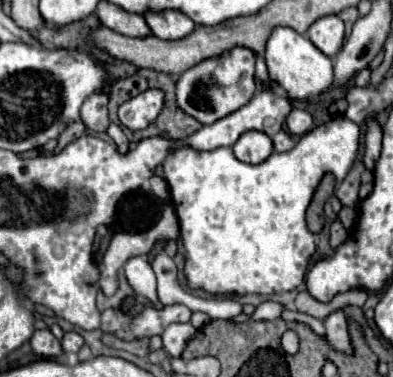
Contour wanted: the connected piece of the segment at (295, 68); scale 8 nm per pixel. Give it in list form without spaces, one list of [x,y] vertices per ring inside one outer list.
[[[276,26],[266,42],[264,60],[270,72],[270,78],[274,78],[292,100],[316,100],[322,92],[328,90],[328,86],[334,80],[334,68],[332,60],[322,54],[308,36],[298,34],[296,30],[288,26]]]

